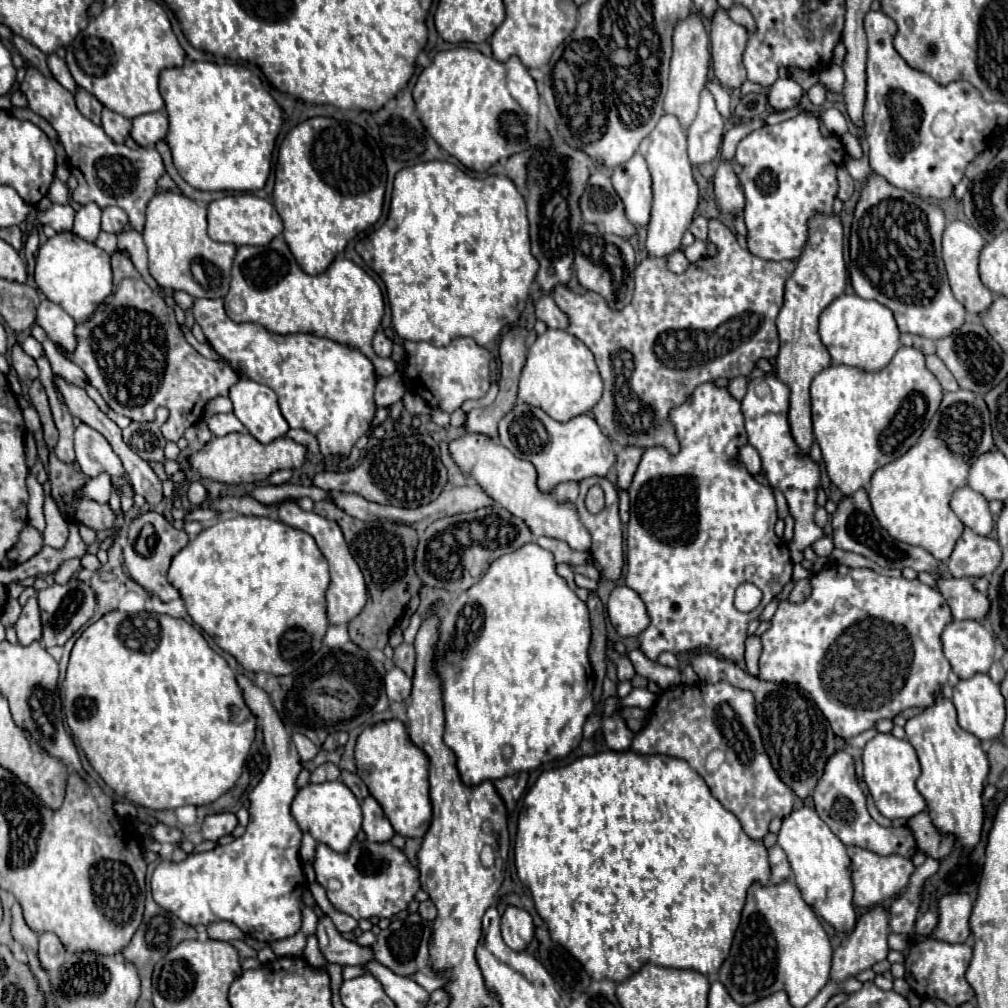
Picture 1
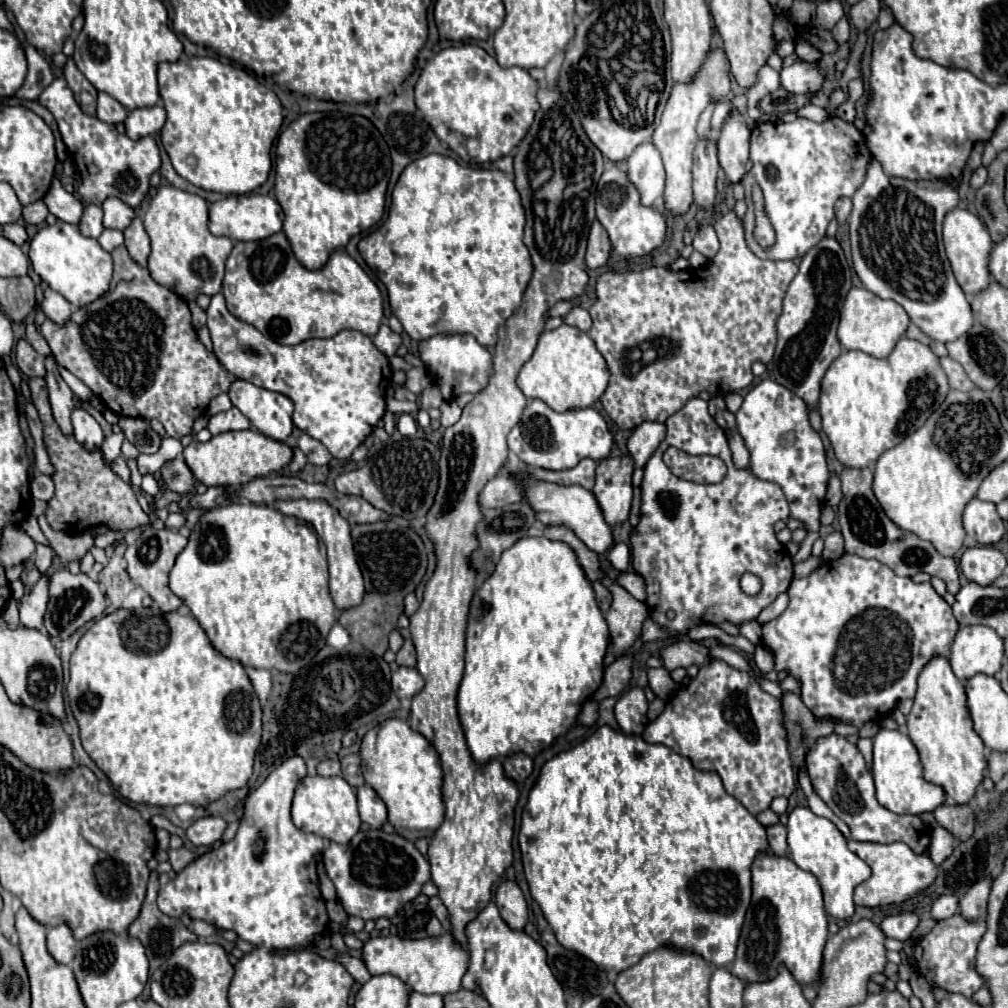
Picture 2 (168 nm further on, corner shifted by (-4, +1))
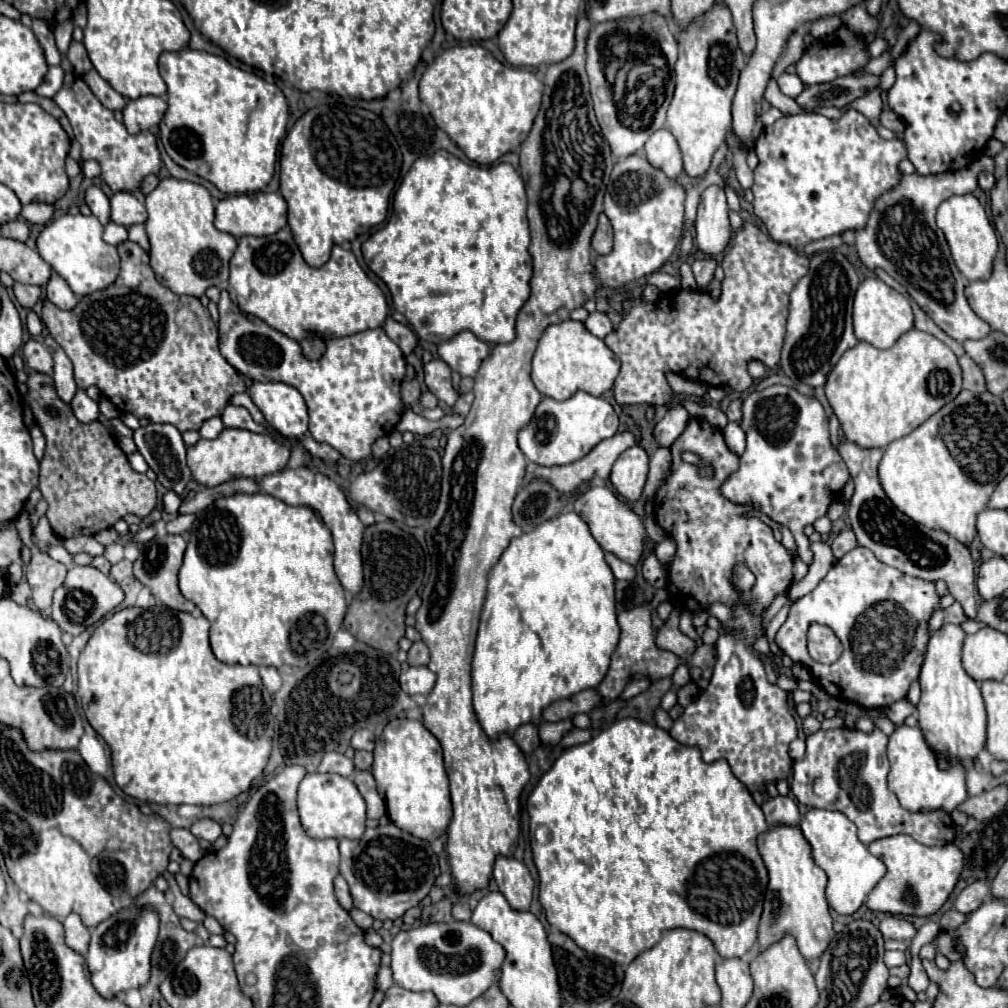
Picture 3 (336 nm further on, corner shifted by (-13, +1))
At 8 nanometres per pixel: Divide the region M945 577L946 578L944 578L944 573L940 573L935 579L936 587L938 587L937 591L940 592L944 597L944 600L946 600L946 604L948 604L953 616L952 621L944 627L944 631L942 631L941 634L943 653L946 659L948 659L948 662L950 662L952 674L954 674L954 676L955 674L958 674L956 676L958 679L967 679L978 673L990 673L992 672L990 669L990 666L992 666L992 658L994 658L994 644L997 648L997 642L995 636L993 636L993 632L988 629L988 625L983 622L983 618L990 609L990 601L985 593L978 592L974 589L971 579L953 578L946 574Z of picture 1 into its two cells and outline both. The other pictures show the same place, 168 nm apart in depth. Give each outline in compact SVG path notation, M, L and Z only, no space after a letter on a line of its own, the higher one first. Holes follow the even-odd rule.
M944 573L935 577L937 591L942 594L950 608L953 619L979 620L990 609L990 601L985 593L978 592L969 578L953 578Z
M952 619L941 634L941 643L944 656L950 662L952 668L952 674L958 674L956 678L958 679L967 679L975 676L978 673L990 673L992 670L992 658L994 658L994 644L997 648L997 642L993 632L988 629L988 625L979 620L956 620Z

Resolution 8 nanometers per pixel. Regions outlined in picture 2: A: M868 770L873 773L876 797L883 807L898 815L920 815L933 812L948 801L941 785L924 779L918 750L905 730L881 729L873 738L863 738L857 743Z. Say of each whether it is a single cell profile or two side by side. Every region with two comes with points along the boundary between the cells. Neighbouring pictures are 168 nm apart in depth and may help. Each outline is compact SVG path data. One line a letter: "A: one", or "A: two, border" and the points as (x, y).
A: two, border (873, 739), (872, 754), (871, 769)

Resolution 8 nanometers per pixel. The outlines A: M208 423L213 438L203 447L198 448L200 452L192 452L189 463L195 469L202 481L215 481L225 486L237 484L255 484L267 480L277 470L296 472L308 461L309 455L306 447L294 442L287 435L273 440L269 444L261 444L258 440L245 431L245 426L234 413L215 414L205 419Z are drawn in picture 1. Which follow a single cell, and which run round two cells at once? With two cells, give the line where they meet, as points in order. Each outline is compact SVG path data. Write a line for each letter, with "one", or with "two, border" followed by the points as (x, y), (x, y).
A: two, border (244, 431), (235, 431), (213, 437)

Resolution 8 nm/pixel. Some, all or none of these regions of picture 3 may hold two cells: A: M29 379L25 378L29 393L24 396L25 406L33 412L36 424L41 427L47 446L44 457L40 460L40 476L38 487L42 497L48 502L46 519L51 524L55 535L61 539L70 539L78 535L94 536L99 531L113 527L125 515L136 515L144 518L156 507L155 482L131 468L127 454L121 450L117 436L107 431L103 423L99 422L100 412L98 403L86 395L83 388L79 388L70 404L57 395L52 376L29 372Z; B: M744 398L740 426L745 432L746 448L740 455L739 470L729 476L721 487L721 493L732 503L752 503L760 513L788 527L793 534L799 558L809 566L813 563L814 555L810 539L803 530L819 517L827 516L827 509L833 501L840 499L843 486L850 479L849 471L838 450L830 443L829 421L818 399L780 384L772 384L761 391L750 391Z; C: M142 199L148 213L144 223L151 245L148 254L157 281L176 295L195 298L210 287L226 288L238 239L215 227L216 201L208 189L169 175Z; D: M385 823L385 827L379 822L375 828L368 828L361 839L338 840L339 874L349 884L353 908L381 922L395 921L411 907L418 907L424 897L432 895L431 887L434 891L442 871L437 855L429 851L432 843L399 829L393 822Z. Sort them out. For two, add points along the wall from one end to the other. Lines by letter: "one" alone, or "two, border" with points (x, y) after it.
A: two, border (70, 404), (72, 412), (81, 422), (87, 423), (98, 420)
B: one
C: one
D: one

